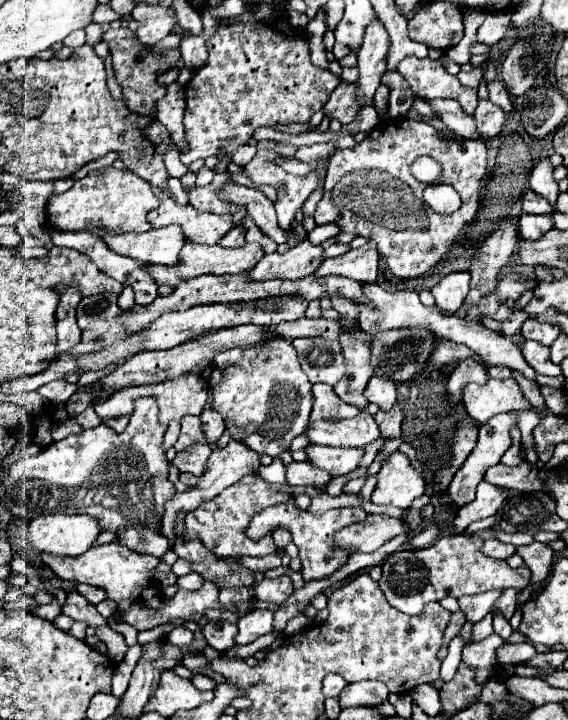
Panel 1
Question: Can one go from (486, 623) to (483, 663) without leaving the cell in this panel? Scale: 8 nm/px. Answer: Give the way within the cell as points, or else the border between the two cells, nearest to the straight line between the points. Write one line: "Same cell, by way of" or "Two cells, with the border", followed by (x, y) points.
Two cells, with the border (474, 642), (483, 641), (485, 638), (487, 638), (487, 636), (490, 636), (494, 632)

